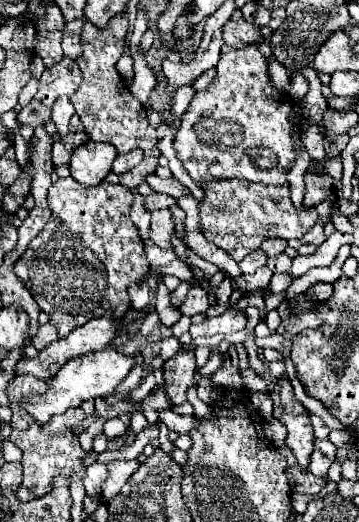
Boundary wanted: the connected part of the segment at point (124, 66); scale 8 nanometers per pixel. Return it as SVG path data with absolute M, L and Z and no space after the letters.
M124 53L117 63L117 70L124 80L133 78L133 59L129 53Z

